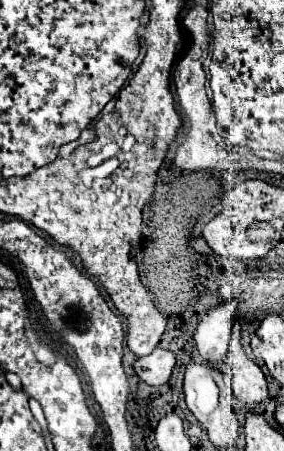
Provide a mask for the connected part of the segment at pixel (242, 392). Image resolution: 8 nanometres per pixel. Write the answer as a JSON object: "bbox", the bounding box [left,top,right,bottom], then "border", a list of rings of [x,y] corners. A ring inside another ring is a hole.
{"bbox":[229,317,267,405],"border":[[[235,317],[233,323],[233,333],[231,333],[231,343],[229,343],[229,359],[233,367],[233,391],[235,397],[249,403],[257,405],[261,401],[267,401],[267,381],[261,371],[261,367],[251,361],[243,347],[241,347],[241,323],[239,317]]]}

